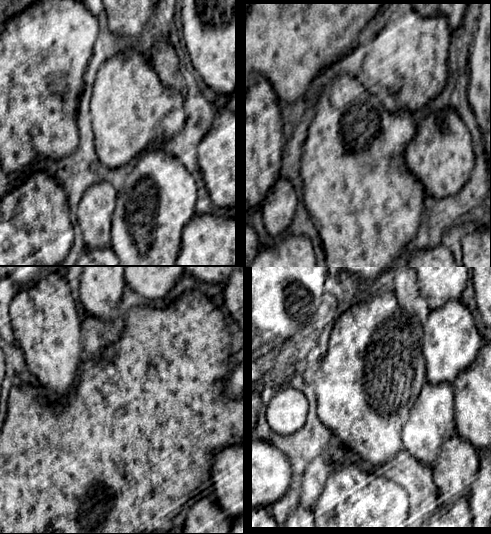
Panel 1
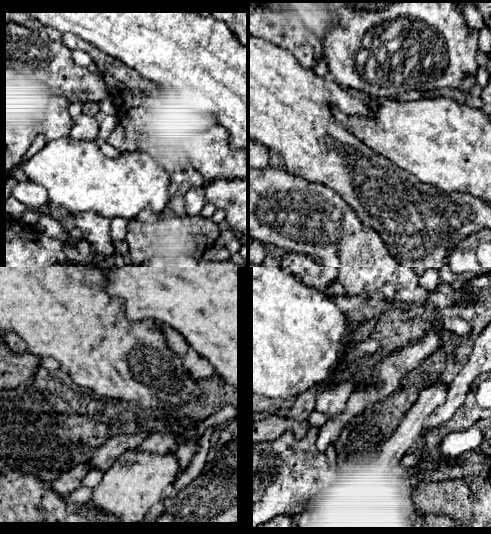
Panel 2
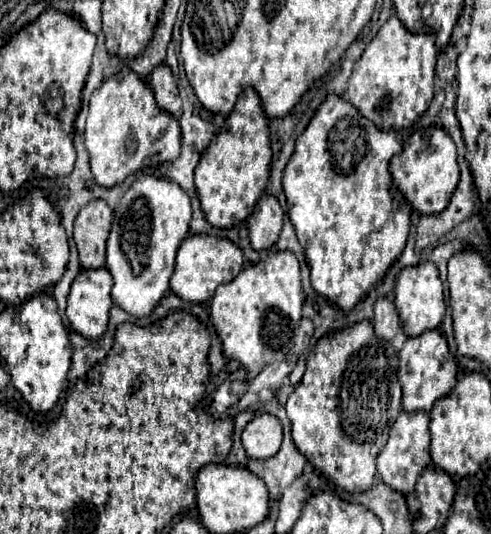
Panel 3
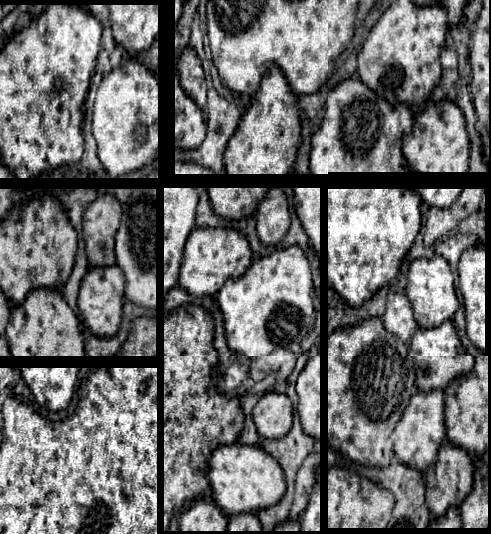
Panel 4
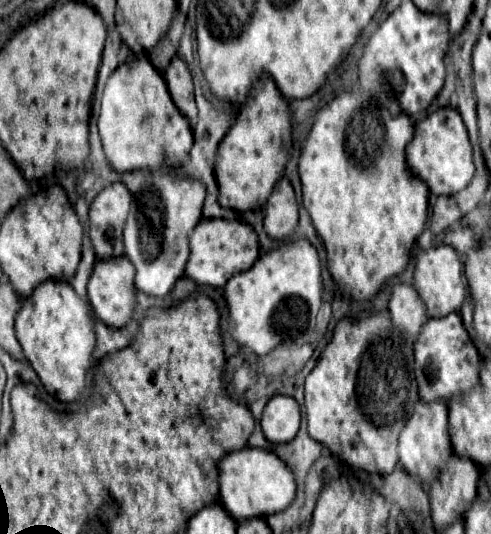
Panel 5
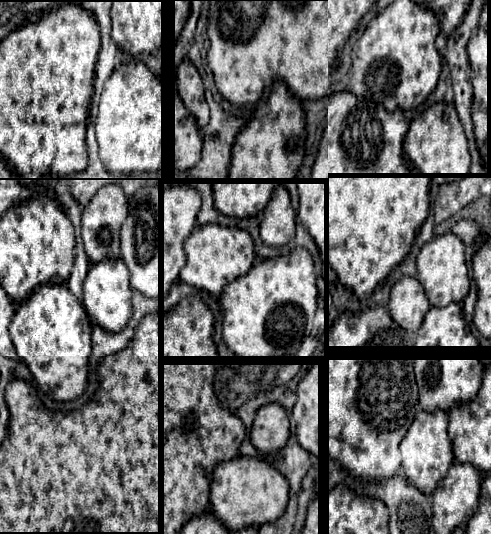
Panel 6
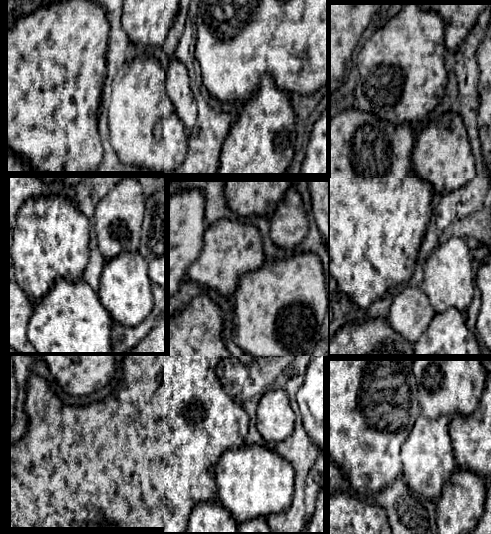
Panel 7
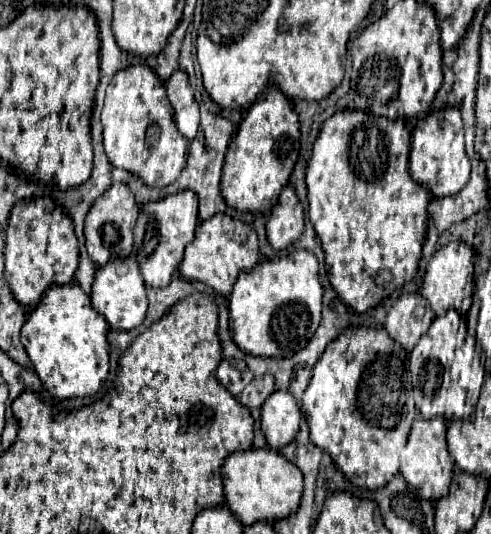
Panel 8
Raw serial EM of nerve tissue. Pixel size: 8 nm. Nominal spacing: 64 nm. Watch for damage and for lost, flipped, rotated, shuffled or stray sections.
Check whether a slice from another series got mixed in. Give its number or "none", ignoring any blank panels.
2

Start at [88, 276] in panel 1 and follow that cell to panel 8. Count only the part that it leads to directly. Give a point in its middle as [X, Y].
[118, 293]

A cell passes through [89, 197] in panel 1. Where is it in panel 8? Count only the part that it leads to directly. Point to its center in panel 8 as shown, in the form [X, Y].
[109, 224]

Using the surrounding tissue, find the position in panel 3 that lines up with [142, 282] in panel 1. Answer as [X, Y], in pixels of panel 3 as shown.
[128, 300]

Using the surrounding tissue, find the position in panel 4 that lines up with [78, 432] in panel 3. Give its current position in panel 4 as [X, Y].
[89, 428]

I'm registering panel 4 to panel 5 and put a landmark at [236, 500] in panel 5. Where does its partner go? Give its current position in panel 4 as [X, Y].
[228, 496]

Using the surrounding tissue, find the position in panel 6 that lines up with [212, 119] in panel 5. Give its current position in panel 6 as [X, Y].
[223, 120]

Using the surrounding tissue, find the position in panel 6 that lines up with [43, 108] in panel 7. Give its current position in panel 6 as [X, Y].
[32, 117]

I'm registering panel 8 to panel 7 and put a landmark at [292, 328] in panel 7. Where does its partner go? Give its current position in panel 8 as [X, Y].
[286, 324]

